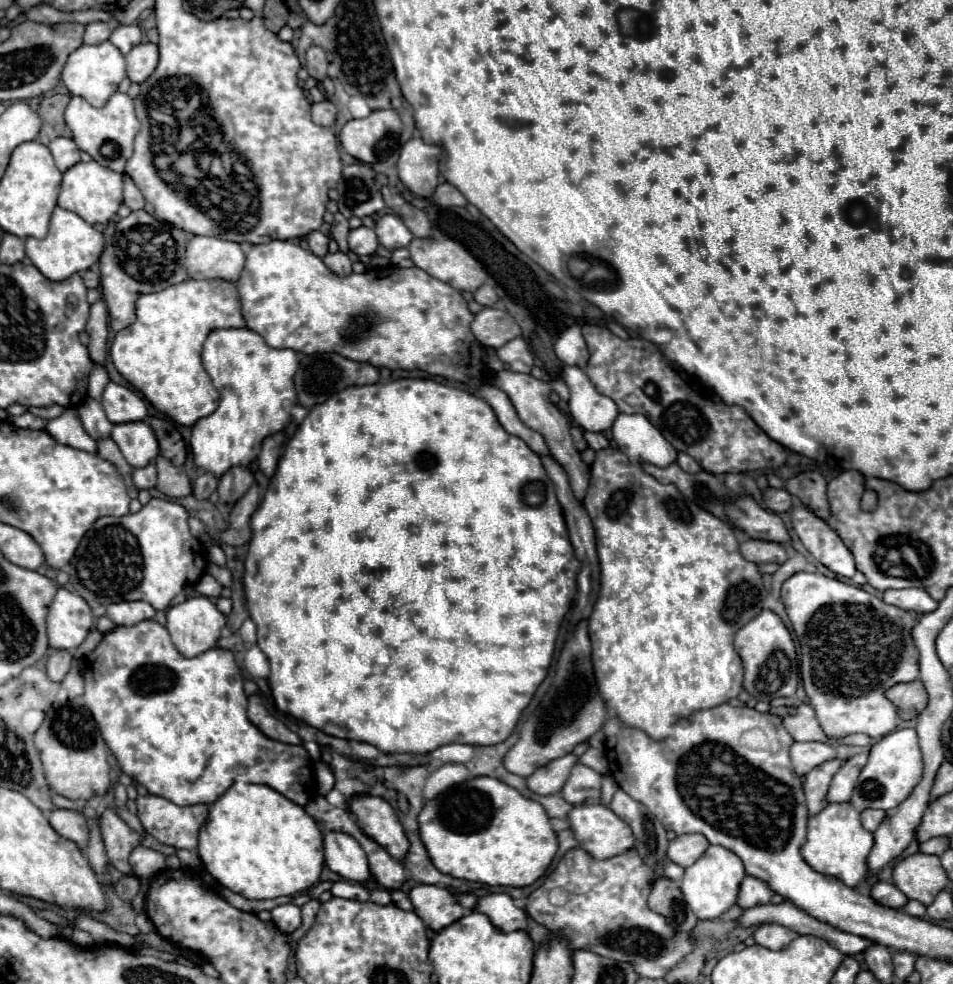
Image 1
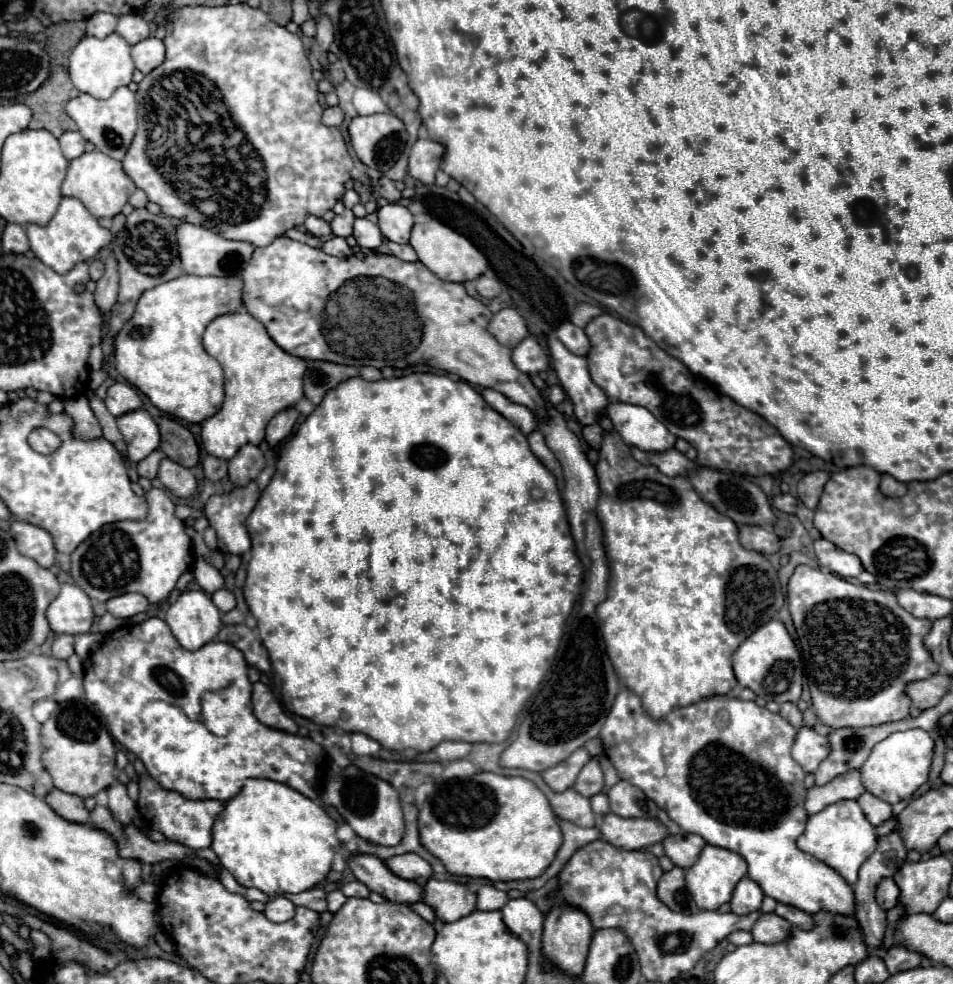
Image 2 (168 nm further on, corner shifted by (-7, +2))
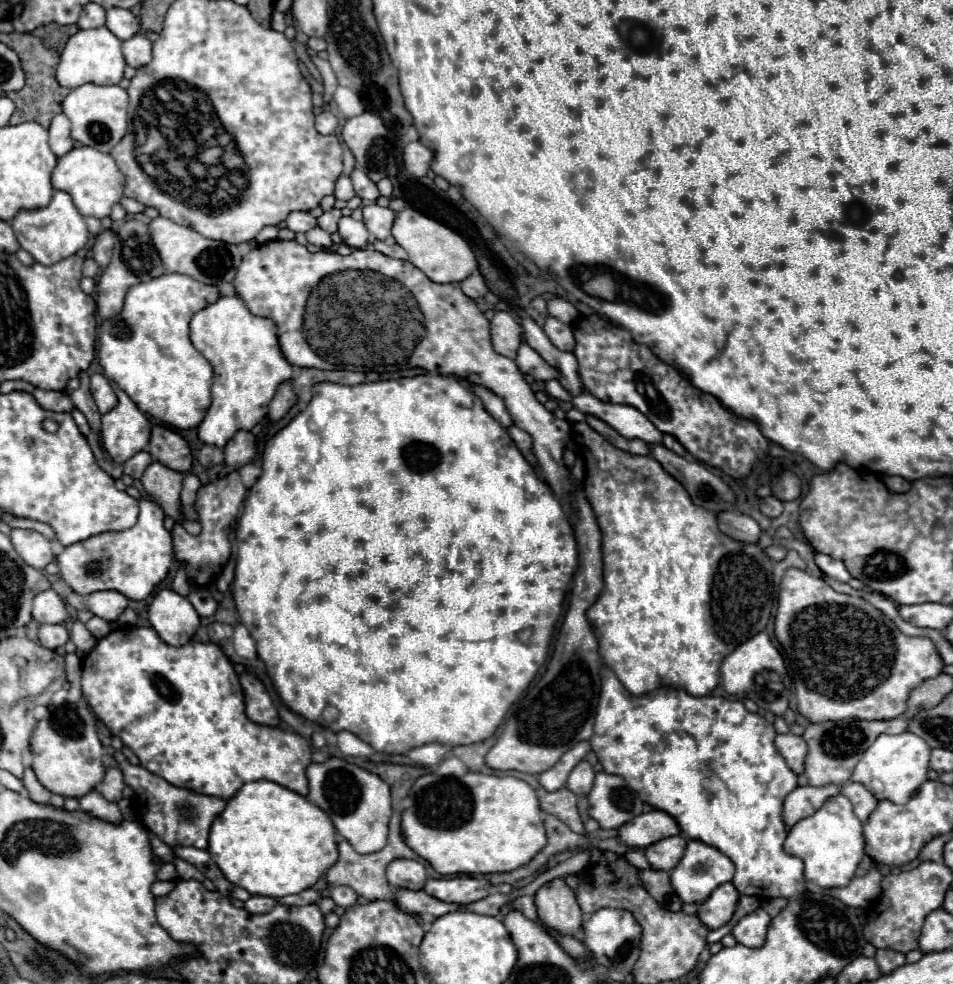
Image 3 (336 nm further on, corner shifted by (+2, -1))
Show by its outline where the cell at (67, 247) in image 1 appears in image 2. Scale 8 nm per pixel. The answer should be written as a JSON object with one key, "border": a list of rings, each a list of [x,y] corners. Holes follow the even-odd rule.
{"border":[[[62,197],[60,207],[56,215],[50,219],[50,223],[48,225],[30,223],[26,225],[26,233],[30,239],[32,253],[56,273],[66,273],[68,269],[72,269],[72,265],[76,265],[76,261],[92,259],[114,237],[108,229],[100,227],[98,219],[92,217],[88,209],[82,205],[82,201],[74,197]]]}

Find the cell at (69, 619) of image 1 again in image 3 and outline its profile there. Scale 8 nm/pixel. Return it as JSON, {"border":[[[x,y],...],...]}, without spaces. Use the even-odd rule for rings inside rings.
{"border":[[[47,590],[33,600],[33,620],[39,624],[63,624],[71,620],[71,614],[63,596],[55,590]]]}

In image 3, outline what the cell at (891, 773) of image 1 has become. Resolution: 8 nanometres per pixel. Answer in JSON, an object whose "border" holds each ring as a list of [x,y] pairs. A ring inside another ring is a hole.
{"border":[[[911,732],[901,734],[881,734],[861,756],[859,764],[853,770],[851,782],[863,784],[877,800],[891,800],[895,804],[905,804],[909,796],[927,780],[929,770],[929,754],[927,742]]]}

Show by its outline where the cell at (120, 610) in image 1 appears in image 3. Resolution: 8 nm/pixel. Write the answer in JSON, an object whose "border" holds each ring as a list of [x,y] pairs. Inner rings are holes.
{"border":[[[115,590],[93,592],[87,596],[87,608],[95,616],[99,616],[107,622],[115,622],[125,612],[127,606],[129,606],[129,600],[121,592],[115,592]]]}

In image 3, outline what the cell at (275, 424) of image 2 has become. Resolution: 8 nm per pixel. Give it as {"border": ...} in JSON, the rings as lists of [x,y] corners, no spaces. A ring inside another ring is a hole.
{"border":[[[289,382],[281,384],[279,390],[277,390],[277,394],[275,394],[275,398],[273,398],[271,404],[269,404],[269,410],[267,410],[269,422],[271,422],[271,424],[279,422],[279,420],[289,412],[289,408],[291,408],[295,402],[297,402],[297,396],[293,394],[291,384],[289,384]]]}

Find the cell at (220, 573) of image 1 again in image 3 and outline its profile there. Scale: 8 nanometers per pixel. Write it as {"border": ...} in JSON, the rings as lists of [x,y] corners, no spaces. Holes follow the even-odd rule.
{"border":[[[153,462],[147,466],[141,482],[143,482],[143,488],[157,500],[157,504],[163,508],[163,512],[167,516],[171,516],[175,522],[179,522],[189,534],[197,536],[201,532],[201,524],[195,522],[195,524],[189,524],[185,518],[183,518],[183,512],[181,512],[181,488],[183,488],[183,474],[181,472],[175,472],[159,462]]]}

